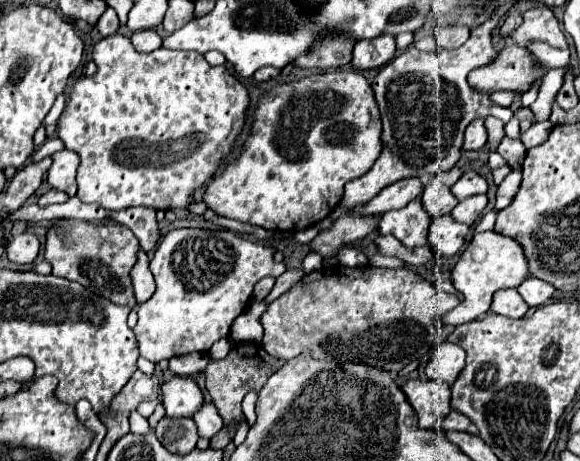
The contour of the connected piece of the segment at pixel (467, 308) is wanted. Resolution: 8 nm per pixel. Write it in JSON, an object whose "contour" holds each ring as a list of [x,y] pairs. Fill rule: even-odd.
{"contour":[[[492,230],[474,234],[466,250],[460,254],[460,260],[452,268],[452,284],[464,296],[464,300],[454,310],[442,314],[440,324],[460,326],[460,324],[466,324],[484,316],[492,304],[492,296],[496,290],[516,288],[524,278],[528,278],[526,266],[528,264],[524,262],[524,252],[520,250],[520,244],[516,240],[502,238],[502,234],[496,234]]]}

